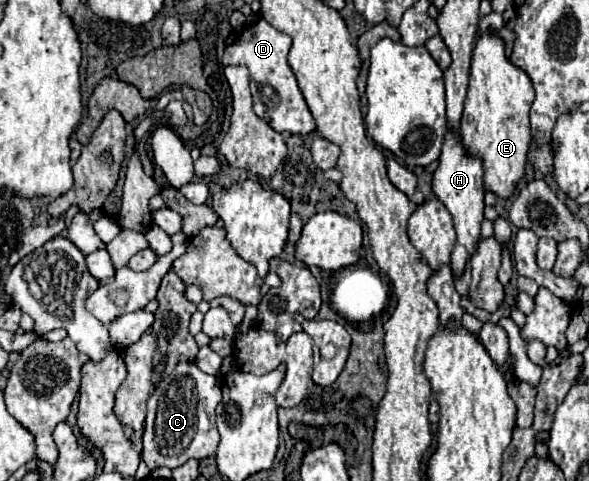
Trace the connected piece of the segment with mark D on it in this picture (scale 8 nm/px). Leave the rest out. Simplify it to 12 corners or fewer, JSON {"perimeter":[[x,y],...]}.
{"perimeter":[[264,17],[224,65],[250,69],[254,111],[282,135],[316,129],[288,65],[292,39]]}

